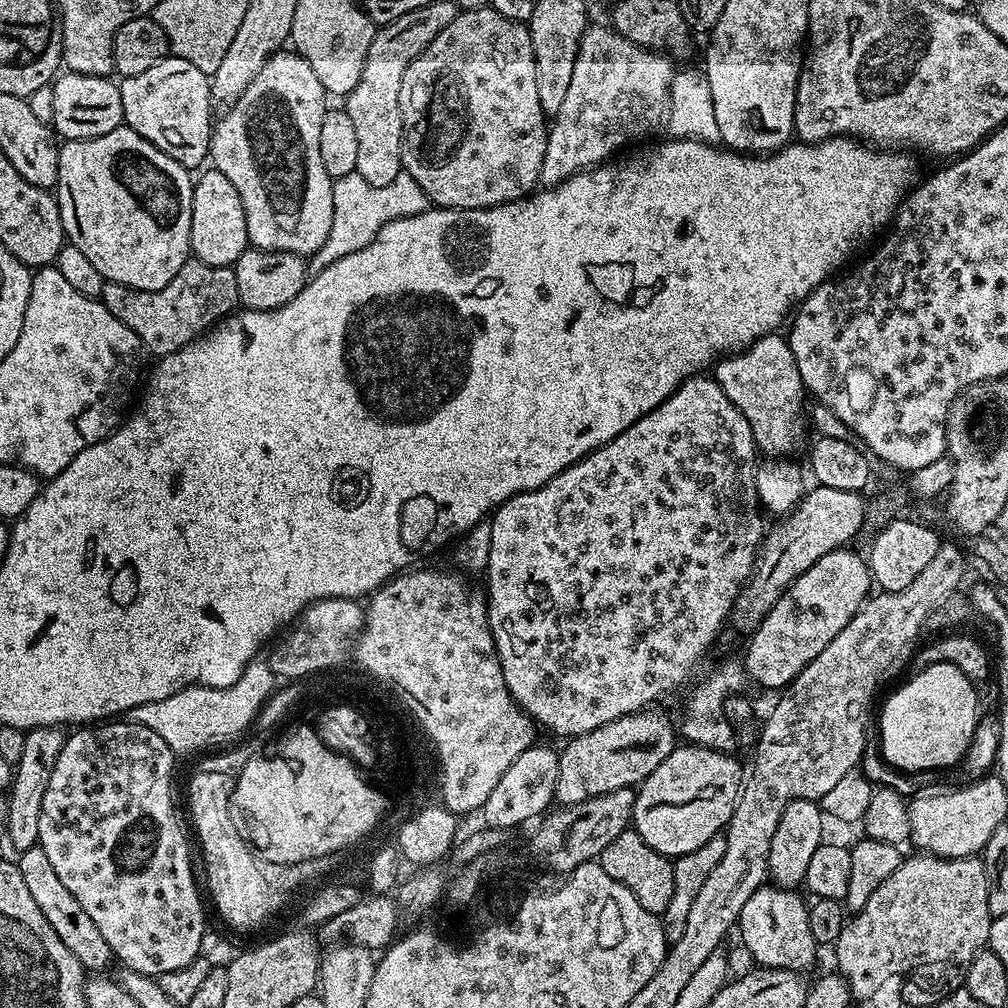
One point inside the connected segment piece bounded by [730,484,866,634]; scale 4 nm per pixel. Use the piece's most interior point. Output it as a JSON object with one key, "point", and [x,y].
{"point":[824,520]}

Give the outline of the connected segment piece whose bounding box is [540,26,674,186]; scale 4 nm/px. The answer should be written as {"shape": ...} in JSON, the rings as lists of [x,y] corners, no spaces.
{"shape":[[[589,27],[580,39],[578,46],[578,58],[574,62],[574,75],[570,78],[570,87],[566,89],[566,99],[562,102],[558,114],[551,117],[550,127],[548,129],[548,141],[546,142],[546,158],[542,158],[542,170],[540,171],[540,184],[544,186],[555,186],[569,180],[571,176],[577,176],[579,172],[587,172],[615,157],[627,144],[632,144],[635,140],[644,140],[647,136],[652,136],[656,131],[661,131],[662,125],[665,123],[668,115],[668,103],[670,102],[670,82],[672,81],[672,73],[674,71],[673,61],[669,57],[652,52],[649,48],[639,48],[634,42],[630,42],[626,38],[622,38],[611,27],[596,28]]]}

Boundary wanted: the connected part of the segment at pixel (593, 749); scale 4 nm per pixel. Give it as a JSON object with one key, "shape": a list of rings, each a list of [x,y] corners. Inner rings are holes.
{"shape":[[[649,706],[642,712],[631,712],[614,722],[606,722],[606,726],[598,726],[598,730],[590,730],[581,736],[571,737],[568,744],[559,753],[558,782],[556,783],[557,805],[577,804],[595,796],[606,794],[610,790],[639,786],[652,771],[662,763],[667,756],[678,746],[678,732],[672,729],[668,716],[659,712],[659,707]]]}

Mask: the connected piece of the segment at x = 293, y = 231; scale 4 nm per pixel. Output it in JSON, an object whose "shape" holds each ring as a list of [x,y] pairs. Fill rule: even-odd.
{"shape":[[[281,50],[275,52],[264,63],[262,70],[258,70],[258,74],[254,74],[250,86],[246,86],[246,90],[242,90],[240,97],[233,104],[227,105],[225,112],[228,113],[221,120],[219,117],[215,121],[212,129],[210,164],[211,167],[216,168],[222,174],[226,174],[226,178],[230,178],[234,190],[238,190],[238,198],[242,198],[242,210],[246,210],[248,243],[251,247],[261,248],[267,252],[293,252],[308,258],[318,250],[318,246],[322,246],[322,242],[326,242],[326,234],[330,234],[330,222],[334,222],[333,178],[330,174],[326,174],[326,166],[322,166],[322,150],[318,147],[318,142],[322,135],[322,118],[326,111],[324,99],[326,99],[324,87],[322,82],[318,82],[318,74],[314,74],[314,69],[310,67],[310,62],[306,62],[306,58],[302,58],[299,52],[295,50]]]}

